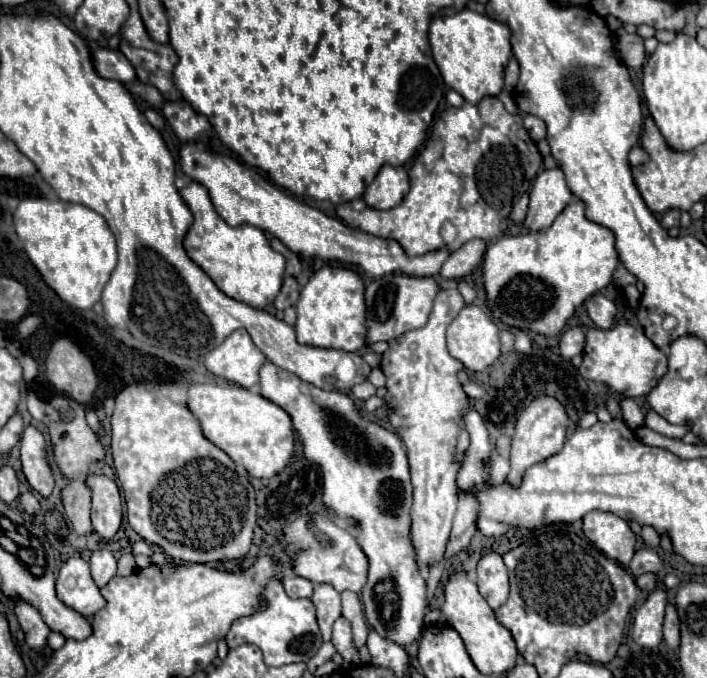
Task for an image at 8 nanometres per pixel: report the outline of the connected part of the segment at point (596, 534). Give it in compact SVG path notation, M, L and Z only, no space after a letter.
M590 511L583 518L583 533L610 559L616 559L624 567L630 563L636 551L636 535L628 523L612 513Z

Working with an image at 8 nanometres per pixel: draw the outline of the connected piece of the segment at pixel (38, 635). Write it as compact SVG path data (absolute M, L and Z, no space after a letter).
M18 599L16 601L16 617L18 617L18 623L22 627L22 631L26 633L26 643L36 649L36 651L42 651L46 647L46 637L50 633L48 625L42 621L38 609L34 609L32 605L28 605L26 601Z

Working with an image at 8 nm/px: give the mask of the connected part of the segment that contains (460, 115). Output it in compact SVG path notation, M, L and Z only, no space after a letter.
M484 97L478 105L464 103L458 109L448 107L434 121L428 141L424 143L422 151L416 155L412 163L410 191L400 205L388 211L378 211L368 207L360 197L338 205L336 215L352 229L398 241L408 257L424 255L438 249L446 249L454 253L466 241L476 237L484 241L494 241L514 225L510 221L510 213L516 201L516 185L518 185L518 199L520 199L524 193L530 191L530 185L540 165L542 165L542 155L536 149L536 143L524 131L522 117L510 115L498 97Z

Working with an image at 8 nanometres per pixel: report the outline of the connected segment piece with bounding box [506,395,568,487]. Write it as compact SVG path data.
M540 395L536 397L520 415L516 421L516 433L512 437L512 453L510 453L510 473L506 477L506 483L512 487L518 487L522 481L522 475L528 467L532 467L534 463L546 461L548 457L556 455L566 439L566 423L568 423L568 415L564 411L564 407L554 399L554 397L546 397Z

